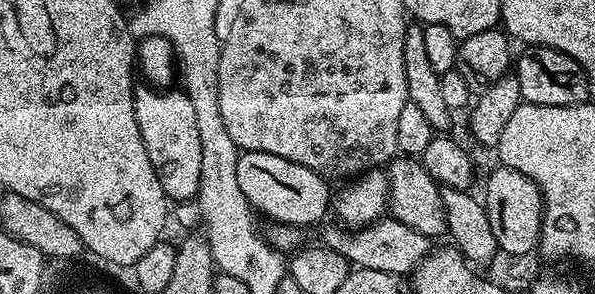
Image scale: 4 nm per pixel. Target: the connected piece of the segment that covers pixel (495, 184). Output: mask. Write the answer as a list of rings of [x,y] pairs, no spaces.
[[[502,163],[496,166],[487,177],[487,190],[481,193],[483,207],[489,215],[489,227],[493,227],[493,239],[497,239],[500,250],[512,255],[534,254],[543,222],[543,197],[534,181],[521,175],[521,171]]]

